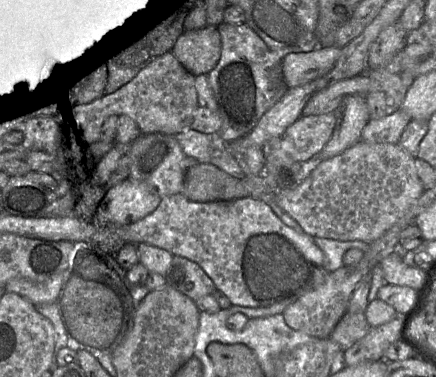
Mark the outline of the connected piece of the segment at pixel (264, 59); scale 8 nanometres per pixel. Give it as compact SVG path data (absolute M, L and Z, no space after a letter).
M222 22L218 27L221 39L221 55L208 77L219 106L222 125L217 133L225 142L233 142L249 135L268 112L289 89L282 73L282 60L245 22L229 24Z

